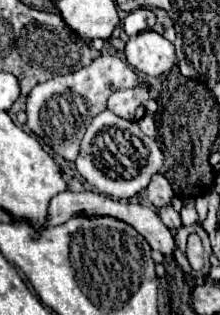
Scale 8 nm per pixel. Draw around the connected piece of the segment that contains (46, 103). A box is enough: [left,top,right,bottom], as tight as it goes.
[26,53,150,161]

